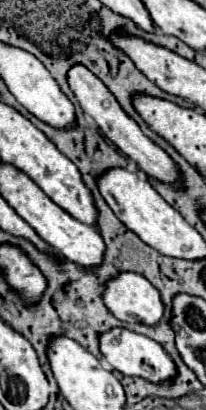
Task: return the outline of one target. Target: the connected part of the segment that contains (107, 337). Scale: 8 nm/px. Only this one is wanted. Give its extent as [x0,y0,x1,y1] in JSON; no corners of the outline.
[100,329,178,385]

